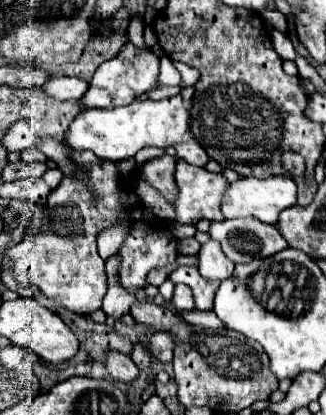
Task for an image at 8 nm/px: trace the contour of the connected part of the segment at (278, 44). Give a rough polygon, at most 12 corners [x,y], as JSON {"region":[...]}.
{"region":[[271,29],[275,51],[283,59],[295,59],[287,33]]}

